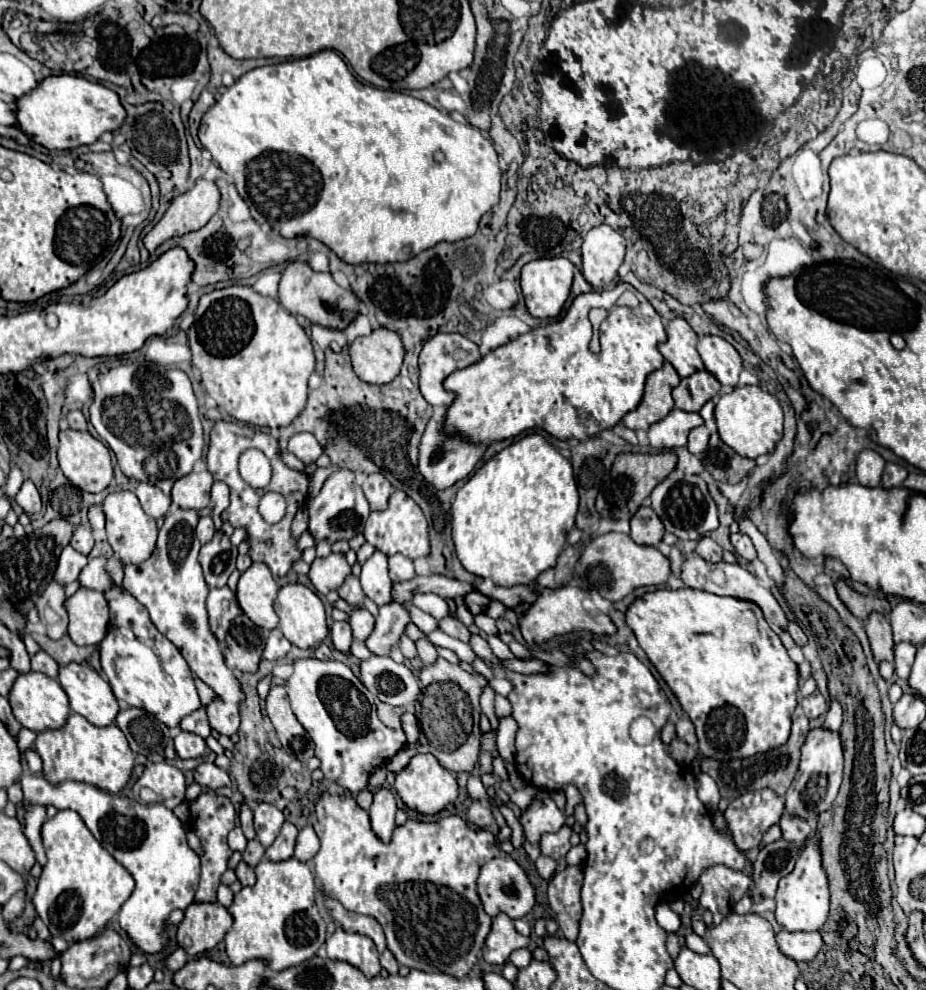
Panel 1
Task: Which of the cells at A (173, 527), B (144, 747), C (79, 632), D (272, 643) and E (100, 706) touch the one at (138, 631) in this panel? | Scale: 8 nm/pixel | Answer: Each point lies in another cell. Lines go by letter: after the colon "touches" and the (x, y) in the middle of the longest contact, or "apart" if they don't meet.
A: touches (157, 628)
B: touches (150, 713)
C: touches (108, 618)
D: apart
E: touches (112, 691)

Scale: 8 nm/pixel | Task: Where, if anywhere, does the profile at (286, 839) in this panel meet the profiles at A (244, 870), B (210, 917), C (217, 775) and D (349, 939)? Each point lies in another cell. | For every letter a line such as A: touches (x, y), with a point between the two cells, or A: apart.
A: apart
B: apart
C: apart
D: apart

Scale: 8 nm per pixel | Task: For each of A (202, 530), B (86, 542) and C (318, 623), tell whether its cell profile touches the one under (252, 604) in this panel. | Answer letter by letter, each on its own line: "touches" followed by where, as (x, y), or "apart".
A: apart
B: apart
C: touches (273, 606)

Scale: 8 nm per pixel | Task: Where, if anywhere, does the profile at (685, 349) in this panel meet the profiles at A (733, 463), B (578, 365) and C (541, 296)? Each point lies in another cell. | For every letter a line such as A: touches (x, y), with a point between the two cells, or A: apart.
A: apart
B: touches (661, 342)
C: apart

